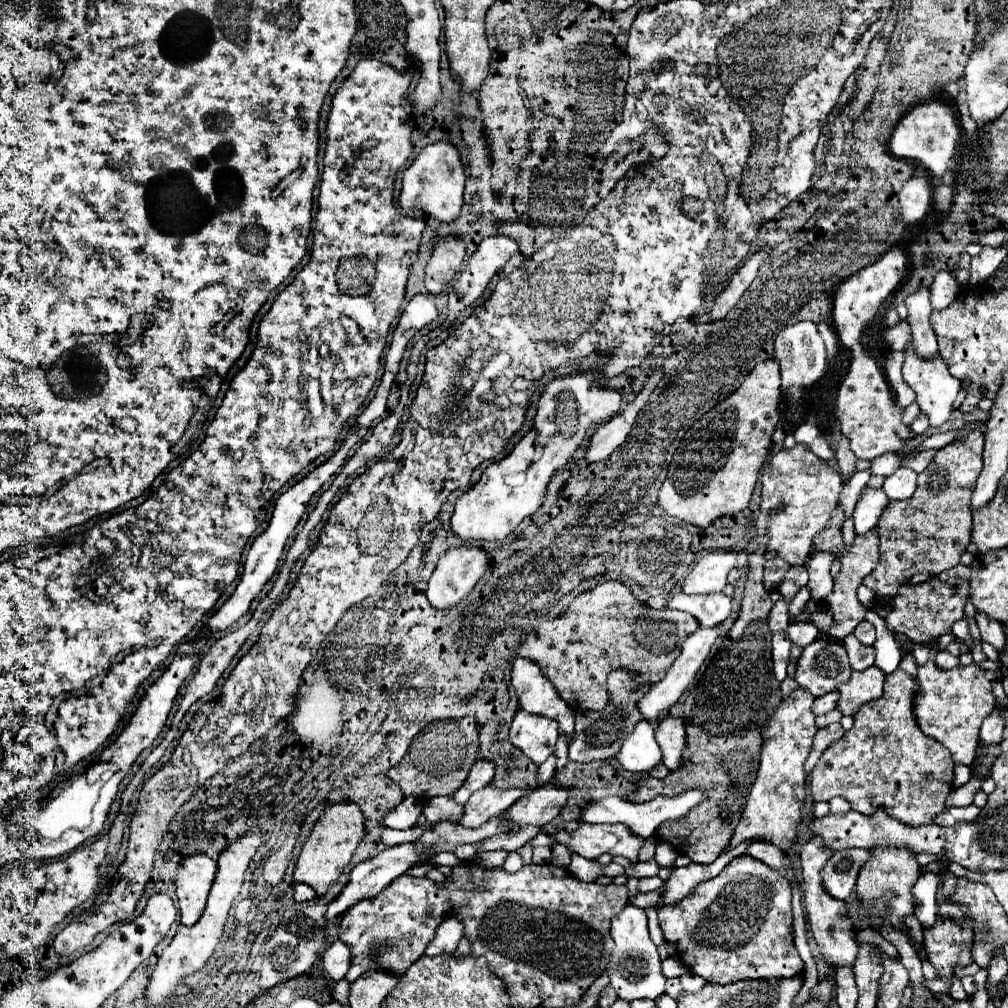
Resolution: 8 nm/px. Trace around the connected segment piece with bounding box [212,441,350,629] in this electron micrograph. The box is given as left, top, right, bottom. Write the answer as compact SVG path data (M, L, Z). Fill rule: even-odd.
M344 441L344 447L336 451L336 455L332 459L328 459L324 465L316 467L314 471L310 471L302 481L298 481L296 485L292 485L286 493L282 493L274 505L274 513L272 513L272 519L270 519L270 525L268 529L258 535L246 555L246 561L244 561L244 571L242 571L242 577L240 577L240 583L236 587L236 591L232 593L232 597L212 615L212 623L214 623L214 629L226 629L230 625L234 625L244 613L248 613L254 597L264 589L264 585L272 579L272 575L276 573L278 569L278 561L280 561L280 555L288 543L288 539L292 537L296 525L300 523L302 515L306 513L306 507L308 507L308 501L314 497L314 493L344 465L346 461L346 455L348 455L348 441Z

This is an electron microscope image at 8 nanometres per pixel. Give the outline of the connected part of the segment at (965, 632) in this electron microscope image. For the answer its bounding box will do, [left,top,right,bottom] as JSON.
[952,619,972,643]

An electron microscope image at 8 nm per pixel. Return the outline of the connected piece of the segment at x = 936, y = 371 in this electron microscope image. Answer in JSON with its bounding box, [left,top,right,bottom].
[902,343,960,427]

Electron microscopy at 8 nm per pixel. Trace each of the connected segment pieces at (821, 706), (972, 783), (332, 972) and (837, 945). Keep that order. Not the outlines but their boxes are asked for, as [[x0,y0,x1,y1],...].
[[812,691,840,715],[946,777,986,807],[322,941,350,981],[800,837,860,969]]

